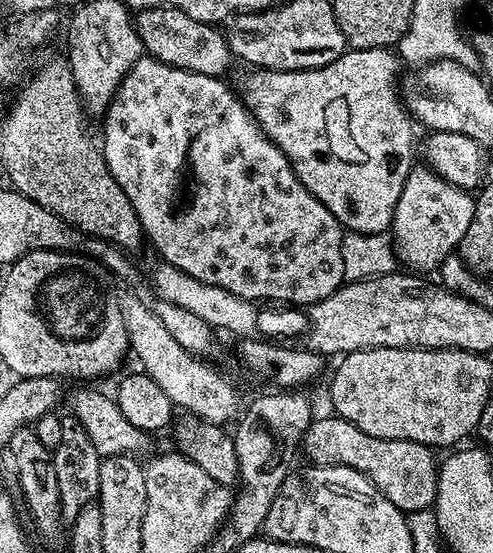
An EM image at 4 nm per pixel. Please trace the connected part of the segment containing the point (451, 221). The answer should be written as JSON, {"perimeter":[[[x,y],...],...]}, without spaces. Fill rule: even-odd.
{"perimeter":[[[411,167],[404,190],[400,190],[400,202],[396,202],[394,221],[388,229],[395,257],[418,274],[426,274],[429,268],[444,263],[450,252],[452,256],[461,244],[468,226],[472,224],[474,202],[475,197],[467,189],[452,186],[452,182],[442,180],[430,168]]]}

